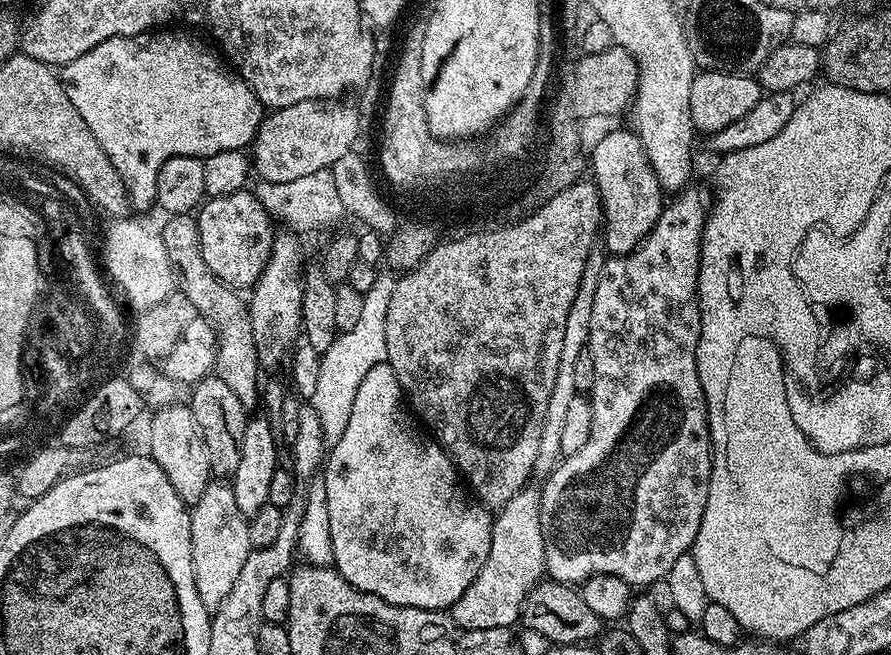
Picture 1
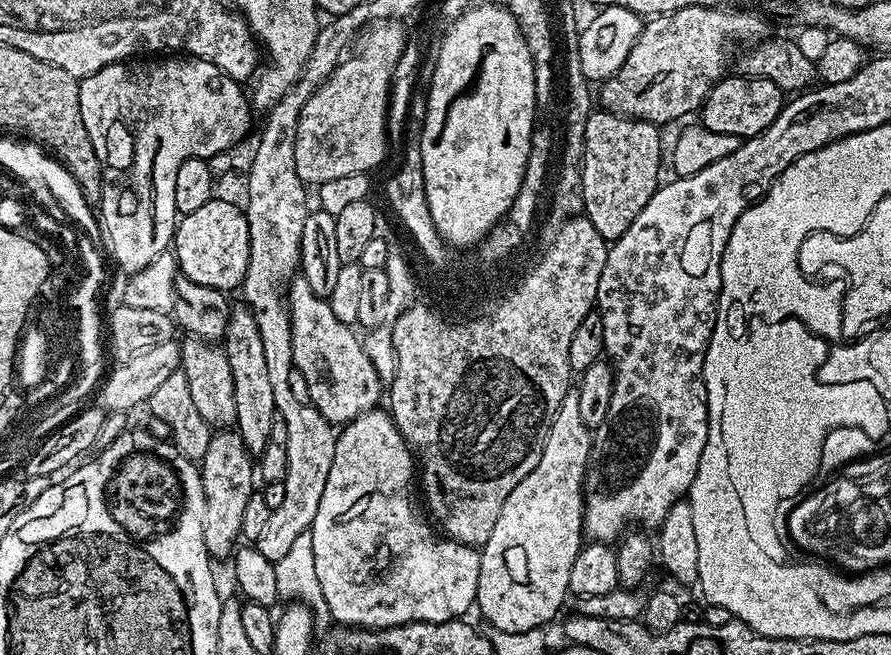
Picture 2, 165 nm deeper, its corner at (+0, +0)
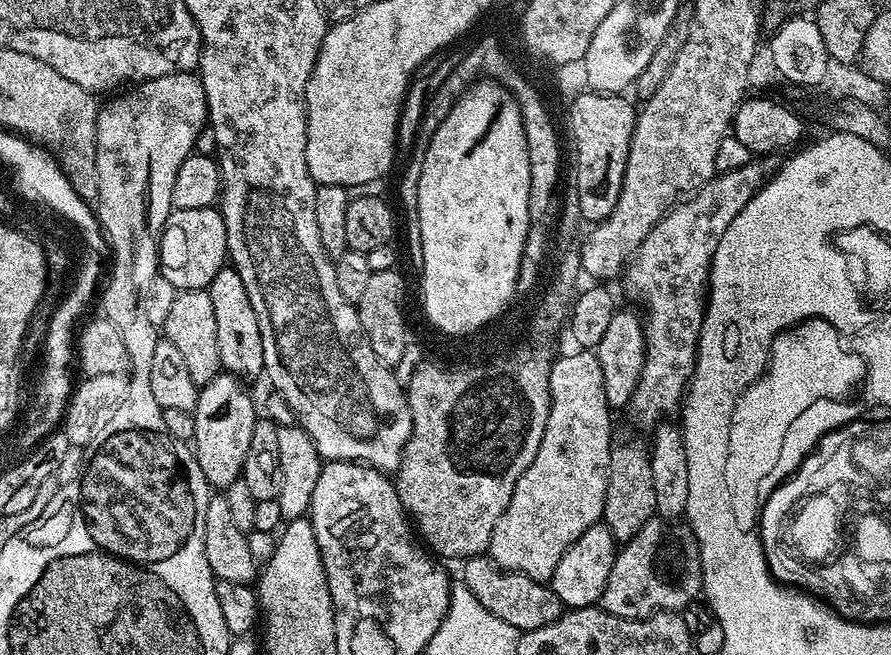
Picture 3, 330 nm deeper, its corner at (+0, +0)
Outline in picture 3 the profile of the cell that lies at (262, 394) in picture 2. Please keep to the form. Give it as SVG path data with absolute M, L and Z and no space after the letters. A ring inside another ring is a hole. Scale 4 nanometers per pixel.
M225 266L218 270L218 274L214 274L206 290L210 294L210 302L214 302L214 322L218 326L221 369L241 378L261 375L264 372L262 334L258 330L258 314L254 314L254 306L250 306L250 294L246 294L242 278L238 278L235 268Z

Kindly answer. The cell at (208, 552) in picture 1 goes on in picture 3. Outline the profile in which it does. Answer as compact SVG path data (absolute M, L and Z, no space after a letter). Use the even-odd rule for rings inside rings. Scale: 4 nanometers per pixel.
M221 374L200 388L194 418L194 445L196 461L202 466L202 474L213 489L226 490L235 480L241 479L246 450L250 450L250 438L258 419L258 404L252 401L244 389L245 381L231 374Z

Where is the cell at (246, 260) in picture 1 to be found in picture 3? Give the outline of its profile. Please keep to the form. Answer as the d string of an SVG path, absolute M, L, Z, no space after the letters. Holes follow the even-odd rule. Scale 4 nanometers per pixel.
M219 207L199 208L198 210L182 210L173 208L172 213L166 218L164 229L160 232L160 263L159 275L166 278L177 290L190 288L207 289L208 284L218 274L220 268L225 267L228 260L228 239L226 238L226 222Z

